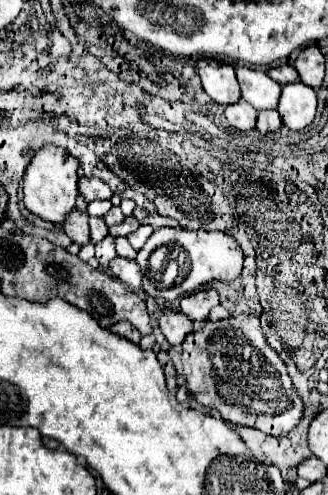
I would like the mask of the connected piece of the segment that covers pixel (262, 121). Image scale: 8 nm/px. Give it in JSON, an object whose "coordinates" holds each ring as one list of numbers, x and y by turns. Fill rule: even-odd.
{"coordinates":[[277,110,259,112,259,116,257,116,257,130,259,132,275,132,279,128,281,128,281,116]]}

